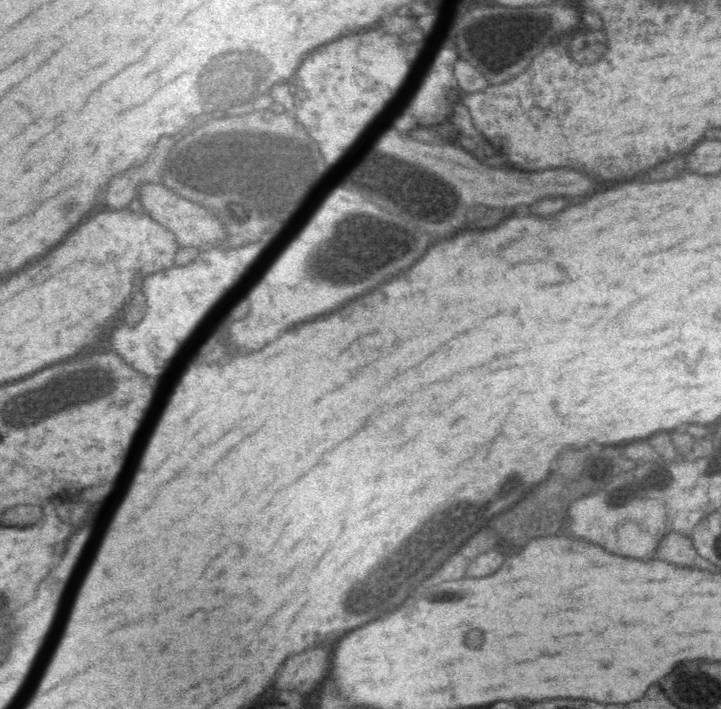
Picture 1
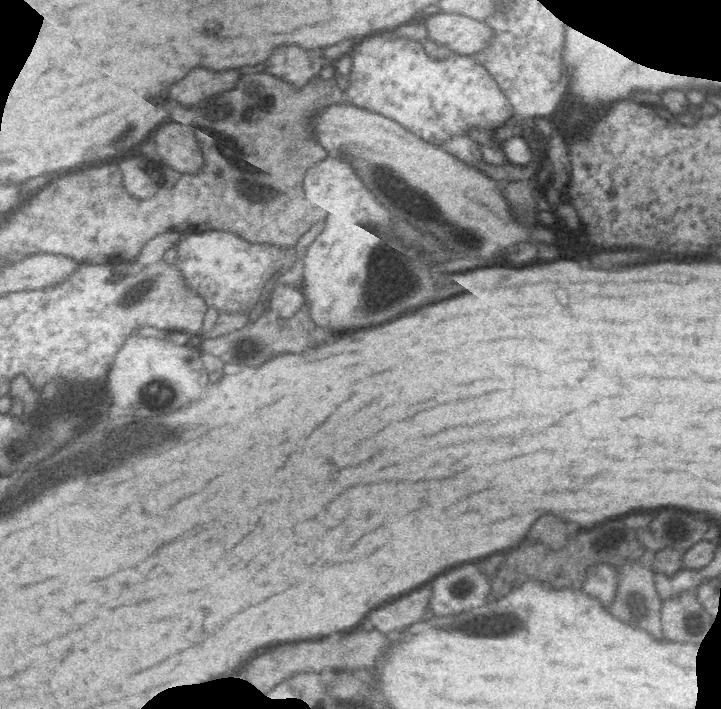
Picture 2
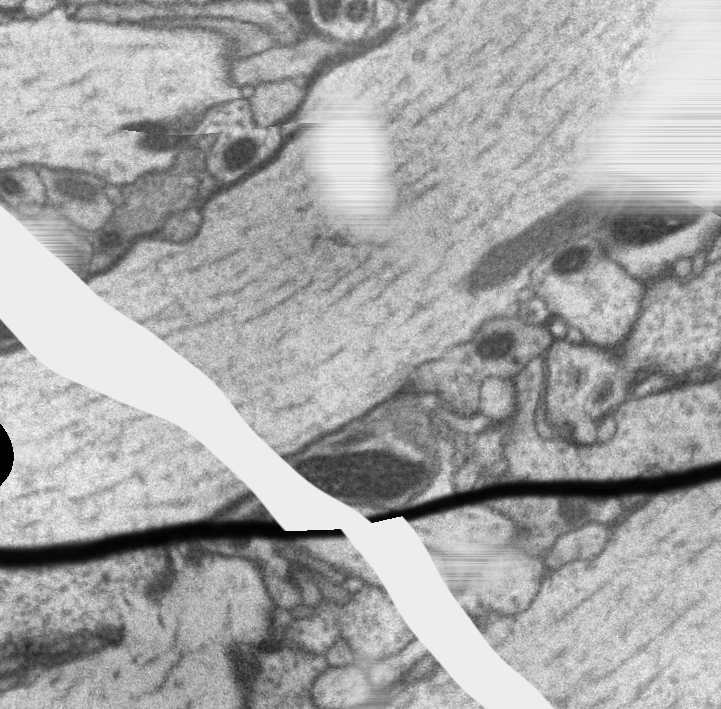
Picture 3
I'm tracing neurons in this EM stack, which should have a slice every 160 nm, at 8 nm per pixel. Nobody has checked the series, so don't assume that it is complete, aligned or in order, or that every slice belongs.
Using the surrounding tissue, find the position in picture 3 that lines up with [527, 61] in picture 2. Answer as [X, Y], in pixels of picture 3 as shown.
[249, 685]

